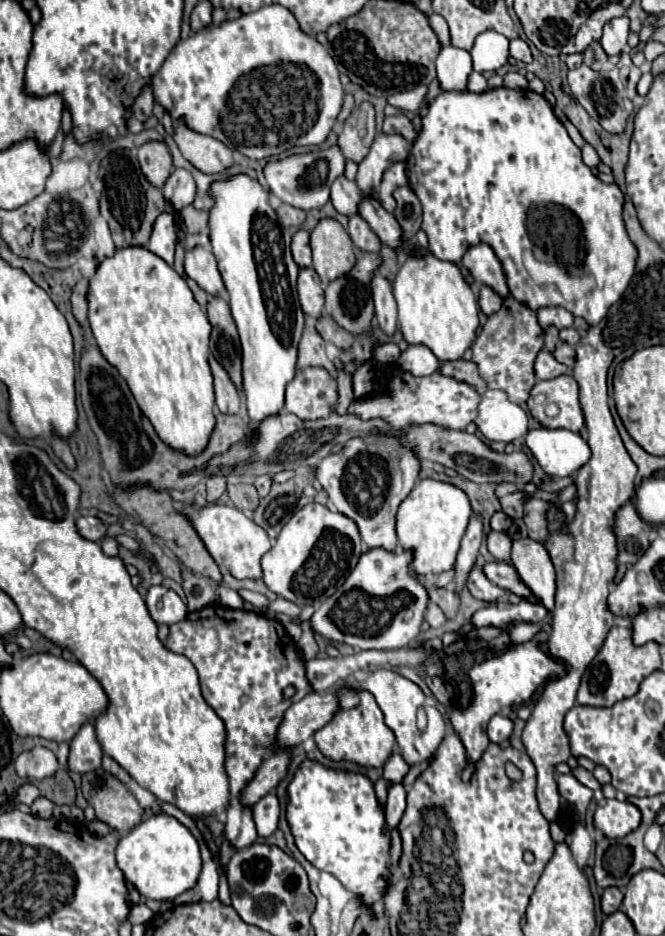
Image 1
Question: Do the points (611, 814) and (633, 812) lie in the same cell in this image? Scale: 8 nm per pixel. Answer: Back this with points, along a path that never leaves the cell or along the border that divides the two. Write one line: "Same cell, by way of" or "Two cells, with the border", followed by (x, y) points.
Same cell, by way of (633, 820)

